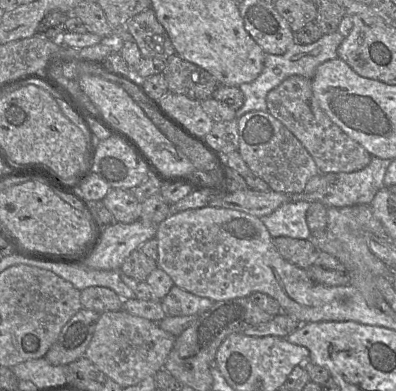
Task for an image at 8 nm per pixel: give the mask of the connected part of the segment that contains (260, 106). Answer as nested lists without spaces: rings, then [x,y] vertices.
[[[336,31],[331,34],[322,35],[319,40],[311,44],[301,45],[295,43],[282,55],[265,53],[264,67],[260,75],[254,81],[239,86],[244,94],[245,101],[243,106],[236,111],[235,119],[238,120],[250,111],[268,111],[268,92],[279,86],[288,77],[297,75],[312,80],[319,65],[328,60],[338,58],[337,49],[344,38],[345,37]]]

